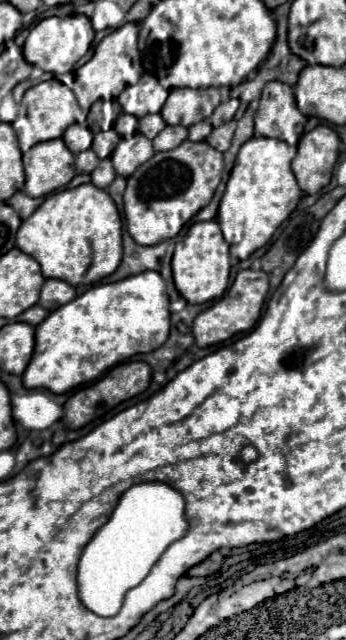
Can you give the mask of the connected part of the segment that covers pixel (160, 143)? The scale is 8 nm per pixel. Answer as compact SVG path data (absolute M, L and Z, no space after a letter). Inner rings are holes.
M165 126L163 132L159 132L159 136L155 136L153 146L157 152L163 152L163 150L177 148L185 140L187 140L187 128L185 126Z

